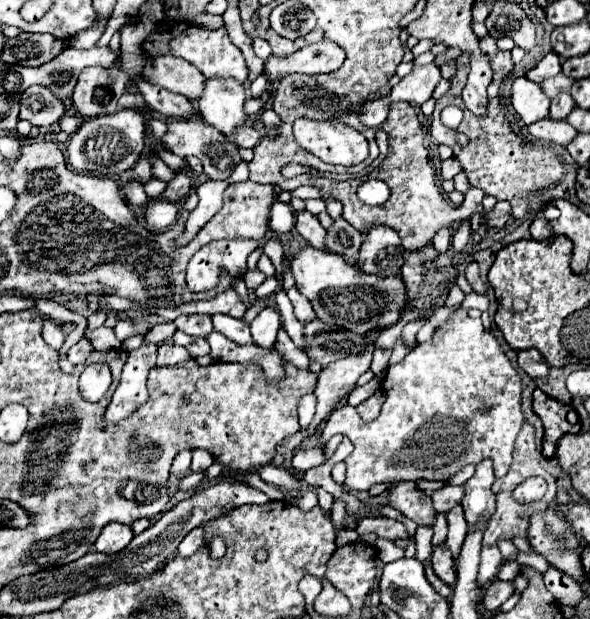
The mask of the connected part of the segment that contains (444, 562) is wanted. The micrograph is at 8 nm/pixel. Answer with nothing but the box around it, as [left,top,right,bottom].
[430,546,456,586]

